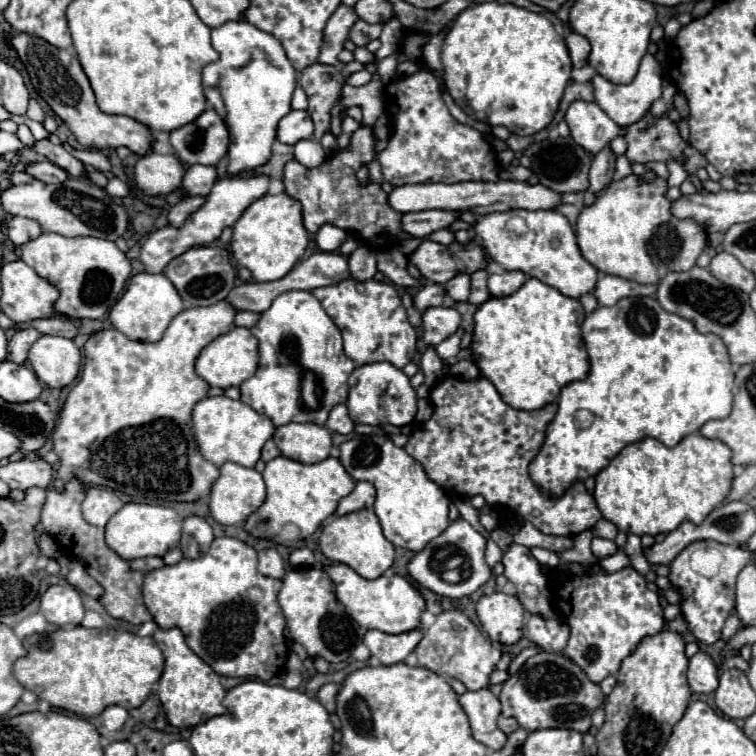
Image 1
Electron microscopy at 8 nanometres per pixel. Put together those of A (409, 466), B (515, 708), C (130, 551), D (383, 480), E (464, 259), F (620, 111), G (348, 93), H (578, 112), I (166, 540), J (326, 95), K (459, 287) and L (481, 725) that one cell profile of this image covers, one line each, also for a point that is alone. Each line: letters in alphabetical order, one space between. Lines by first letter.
A D
B
C I
E
F
G
H
J
K
L

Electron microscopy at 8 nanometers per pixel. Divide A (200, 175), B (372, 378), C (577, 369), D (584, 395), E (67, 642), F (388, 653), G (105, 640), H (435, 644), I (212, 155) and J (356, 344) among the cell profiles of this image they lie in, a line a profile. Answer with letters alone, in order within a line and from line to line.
A
B
C
D
E G
F
H
I
J

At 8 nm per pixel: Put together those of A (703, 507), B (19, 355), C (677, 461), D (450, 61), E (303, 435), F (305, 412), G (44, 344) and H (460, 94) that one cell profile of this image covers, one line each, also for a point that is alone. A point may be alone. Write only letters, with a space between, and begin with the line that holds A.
A C
B
D H
E
F
G

